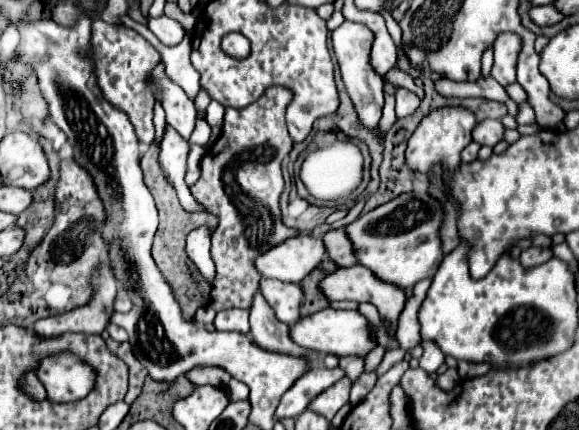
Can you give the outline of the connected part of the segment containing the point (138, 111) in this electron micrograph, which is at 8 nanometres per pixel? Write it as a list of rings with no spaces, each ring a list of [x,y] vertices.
[[[100,18],[92,22],[92,46],[94,46],[98,86],[102,88],[104,98],[116,108],[124,110],[136,128],[138,140],[142,144],[150,144],[154,140],[154,124],[152,124],[154,98],[146,86],[146,78],[148,72],[160,62],[158,50],[148,40],[144,40],[136,30],[126,26],[110,26]]]

